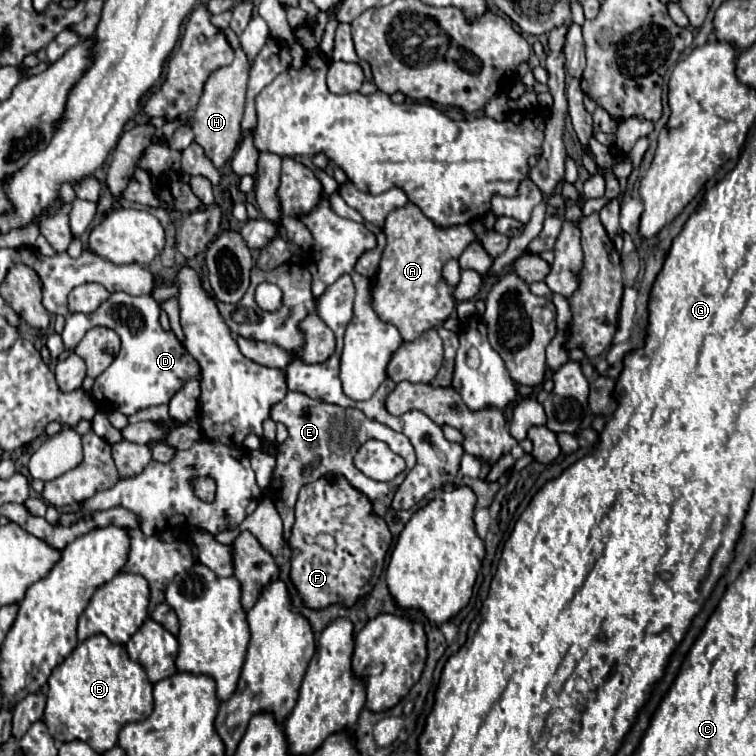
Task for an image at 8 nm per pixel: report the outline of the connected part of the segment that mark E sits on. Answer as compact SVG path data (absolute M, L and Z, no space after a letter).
M288 391L286 397L276 403L272 407L272 421L276 423L284 423L288 429L288 439L284 443L280 443L278 447L278 455L276 455L276 471L270 483L270 495L272 501L282 517L284 523L284 541L288 545L290 535L292 535L292 525L294 525L294 505L298 499L298 491L306 485L312 483L316 479L334 479L334 477L346 477L348 483L358 489L362 495L366 495L374 507L374 515L384 517L390 511L394 493L398 489L398 481L390 481L390 483L380 483L374 481L370 477L366 477L362 471L356 469L354 465L354 455L358 453L358 449L370 441L370 439L378 439L384 441L386 445L390 445L390 449L394 453L398 453L400 457L404 457L408 469L414 467L416 463L416 455L414 455L414 447L408 441L406 435L396 433L392 429L388 429L386 425L368 419L362 411L358 409L344 409L320 399L312 399L304 393L298 391Z

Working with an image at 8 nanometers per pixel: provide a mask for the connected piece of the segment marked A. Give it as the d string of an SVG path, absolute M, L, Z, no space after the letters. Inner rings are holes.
M412 203L386 217L384 233L388 245L382 253L378 275L372 279L372 305L384 323L400 329L404 341L416 341L424 331L440 327L454 311L454 287L448 287L442 277L442 267L448 259L460 257L462 251L476 239L476 233L470 225L440 229Z

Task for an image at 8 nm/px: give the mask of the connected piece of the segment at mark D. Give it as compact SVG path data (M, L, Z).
M112 293L96 313L72 313L66 317L66 325L62 331L62 341L66 349L74 349L84 333L92 327L108 327L120 335L121 348L111 365L95 379L92 397L106 411L120 411L124 415L134 415L140 409L168 403L174 393L188 381L196 377L200 367L194 357L180 345L172 331L164 331L158 323L160 303L152 295L128 295L128 293Z

